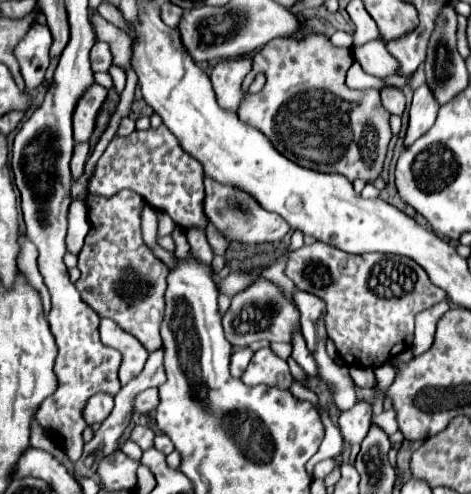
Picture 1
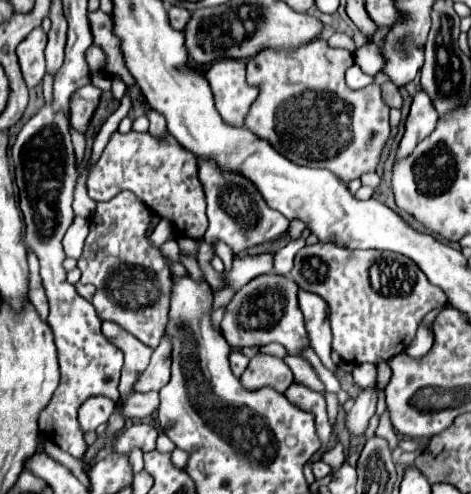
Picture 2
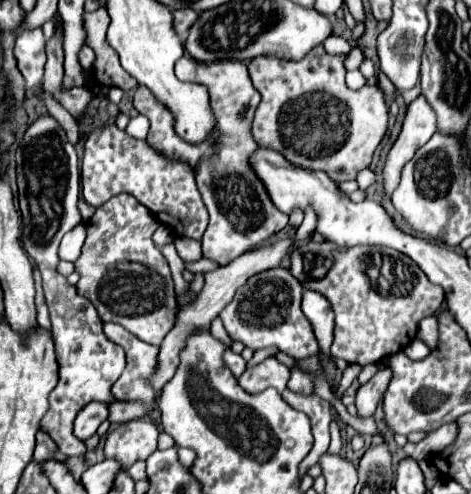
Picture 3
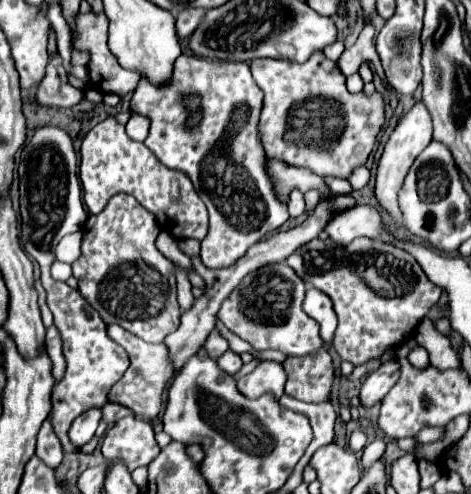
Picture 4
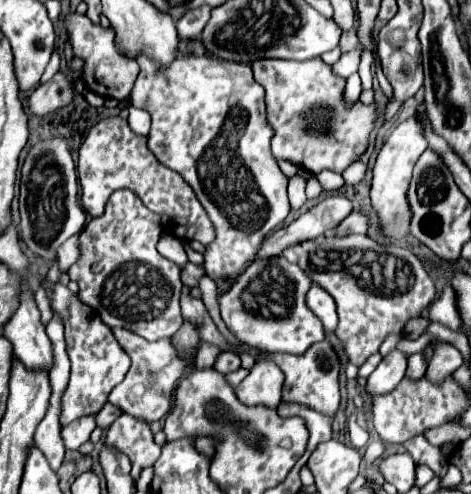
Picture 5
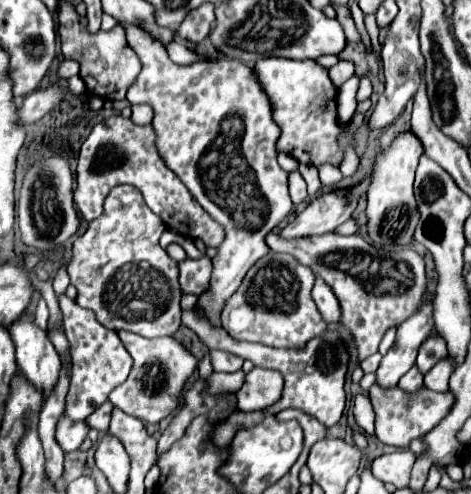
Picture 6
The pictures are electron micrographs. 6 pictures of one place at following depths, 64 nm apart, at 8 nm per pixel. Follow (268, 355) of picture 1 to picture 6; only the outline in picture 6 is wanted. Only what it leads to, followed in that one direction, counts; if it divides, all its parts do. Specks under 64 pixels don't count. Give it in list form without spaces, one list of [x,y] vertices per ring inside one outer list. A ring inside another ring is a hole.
[[[252,368],[246,374],[242,388],[236,392],[238,408],[242,412],[264,410],[274,406],[282,394],[282,374],[268,368]]]

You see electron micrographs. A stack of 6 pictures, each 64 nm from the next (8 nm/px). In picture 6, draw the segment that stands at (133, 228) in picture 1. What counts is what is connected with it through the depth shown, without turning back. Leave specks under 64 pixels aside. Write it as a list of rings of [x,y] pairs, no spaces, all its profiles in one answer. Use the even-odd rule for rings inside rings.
[[[116,186],[104,202],[104,214],[88,224],[88,230],[82,236],[74,238],[72,244],[72,262],[68,264],[70,282],[78,288],[76,302],[84,308],[96,312],[100,324],[110,330],[128,330],[144,338],[172,336],[180,328],[180,298],[182,290],[178,284],[178,264],[160,248],[158,240],[166,230],[160,216],[156,216],[146,204],[140,192],[132,186]]]

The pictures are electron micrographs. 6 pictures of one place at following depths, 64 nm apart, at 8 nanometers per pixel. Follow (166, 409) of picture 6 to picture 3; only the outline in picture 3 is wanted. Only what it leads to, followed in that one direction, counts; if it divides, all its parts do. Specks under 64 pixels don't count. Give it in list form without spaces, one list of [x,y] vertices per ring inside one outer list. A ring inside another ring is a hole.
[[[106,322],[103,331],[108,340],[122,346],[126,352],[126,368],[112,388],[114,396],[118,400],[152,400],[156,392],[146,384],[146,380],[154,372],[158,348],[138,340],[114,322]]]

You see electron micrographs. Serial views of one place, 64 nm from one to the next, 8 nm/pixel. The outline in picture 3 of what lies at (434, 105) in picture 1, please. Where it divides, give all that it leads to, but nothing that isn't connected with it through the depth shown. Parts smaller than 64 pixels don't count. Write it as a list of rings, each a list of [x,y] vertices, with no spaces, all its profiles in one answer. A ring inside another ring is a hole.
[[[420,94],[406,112],[402,132],[396,140],[396,144],[390,148],[386,166],[384,166],[384,188],[386,194],[392,196],[396,184],[400,182],[400,168],[414,156],[416,148],[426,144],[432,134],[436,132],[436,114],[426,102],[426,98]]]

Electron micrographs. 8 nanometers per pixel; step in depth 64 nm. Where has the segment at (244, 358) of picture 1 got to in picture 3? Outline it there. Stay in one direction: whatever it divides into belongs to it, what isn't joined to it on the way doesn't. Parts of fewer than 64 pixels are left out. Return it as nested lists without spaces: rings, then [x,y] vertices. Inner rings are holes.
[[[226,350],[226,354],[224,354],[224,362],[228,364],[228,368],[232,370],[232,374],[236,376],[236,378],[240,378],[242,373],[246,369],[246,361],[244,358],[232,350]]]

